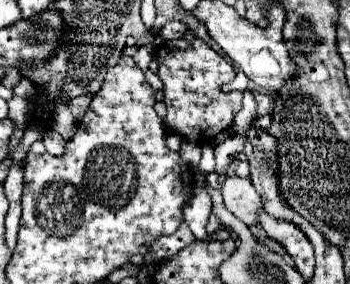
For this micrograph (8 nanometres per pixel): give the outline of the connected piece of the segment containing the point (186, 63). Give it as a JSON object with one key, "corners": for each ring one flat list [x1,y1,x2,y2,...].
{"corners":[[183,38,169,40,157,48,159,78,163,82,167,126,187,140,209,144,223,130,233,124,235,114,241,110,241,92,227,90,225,86,235,78,235,68,203,40,195,40,189,46]]}

